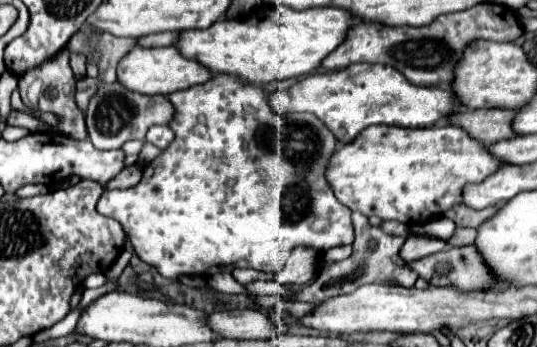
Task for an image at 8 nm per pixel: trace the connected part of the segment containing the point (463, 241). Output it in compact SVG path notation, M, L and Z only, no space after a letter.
M455 229L455 233L447 239L451 247L461 247L461 245L471 245L475 239L475 229Z

